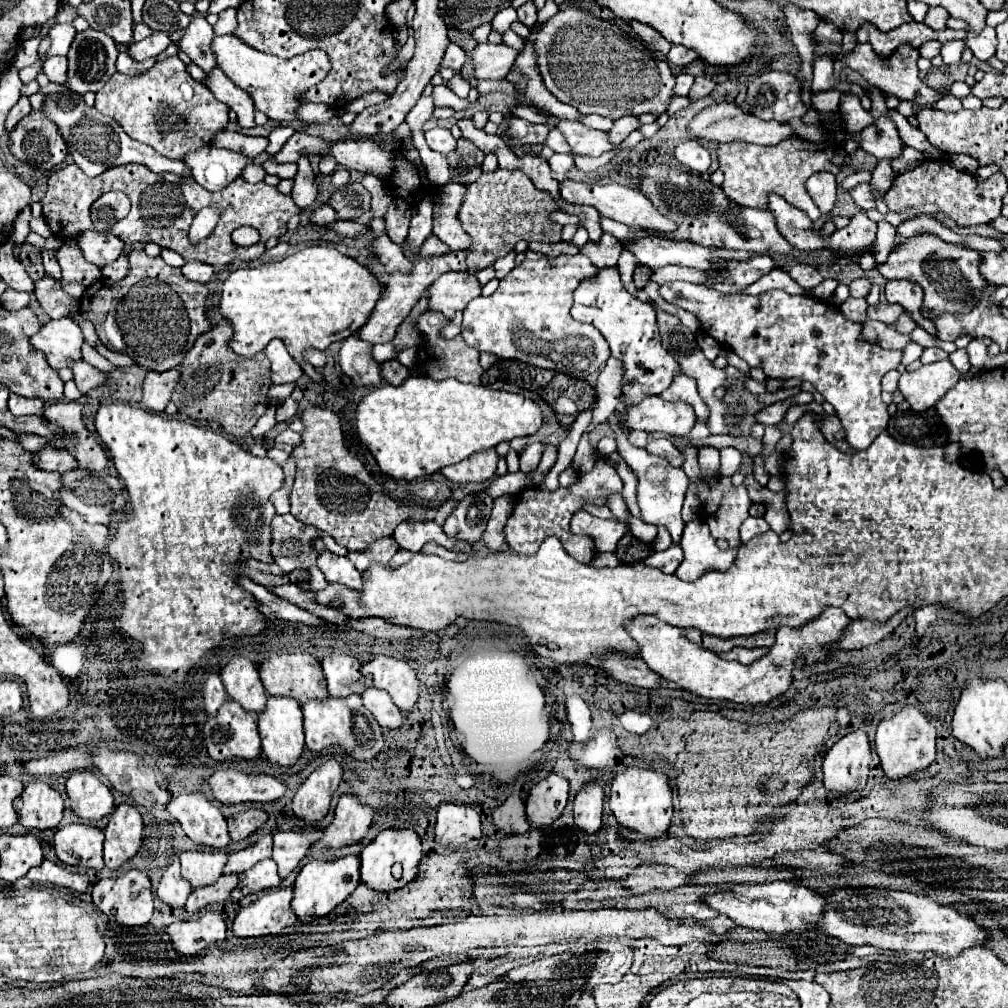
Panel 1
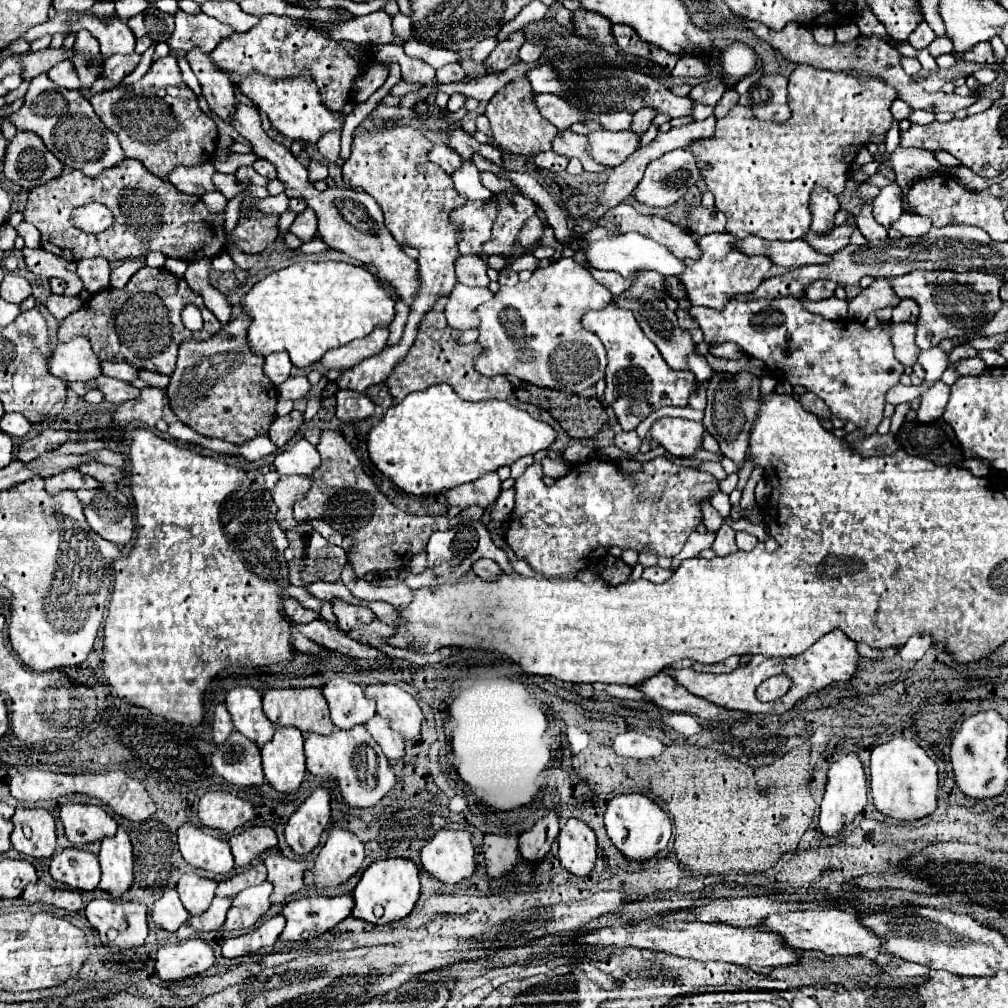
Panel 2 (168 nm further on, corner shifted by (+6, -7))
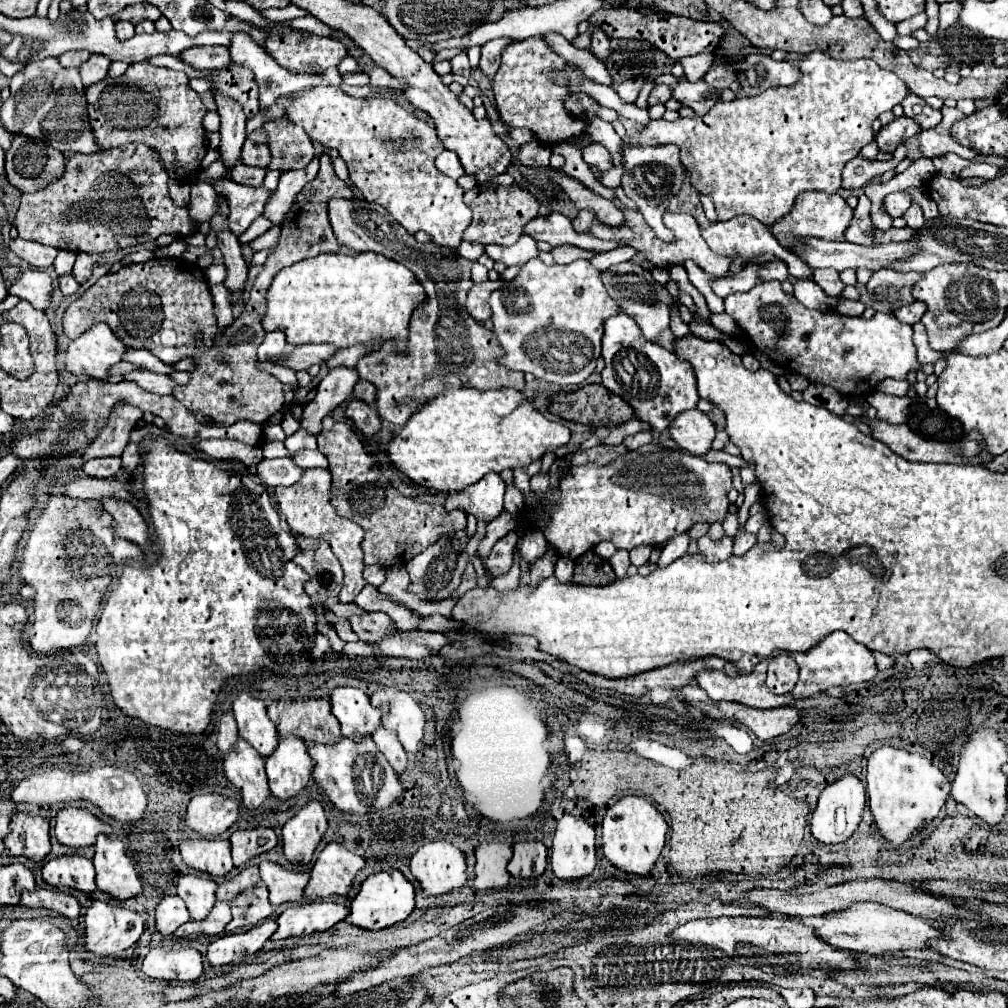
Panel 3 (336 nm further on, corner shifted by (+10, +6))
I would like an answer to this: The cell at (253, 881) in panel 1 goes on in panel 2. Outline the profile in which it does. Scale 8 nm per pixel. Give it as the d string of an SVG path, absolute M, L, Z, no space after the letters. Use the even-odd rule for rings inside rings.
M263 881L261 885L247 887L239 895L235 895L223 929L231 931L231 929L241 929L241 927L255 925L257 919L271 905L271 901L269 901L271 891L273 891L273 885L269 881Z

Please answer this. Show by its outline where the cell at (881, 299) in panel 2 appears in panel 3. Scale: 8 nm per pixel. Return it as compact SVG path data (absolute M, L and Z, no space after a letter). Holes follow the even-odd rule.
M879 270L873 272L871 280L867 282L867 290L875 302L889 302L891 312L901 308L903 304L915 302L911 288L915 282L921 280L919 272L897 272L897 270Z

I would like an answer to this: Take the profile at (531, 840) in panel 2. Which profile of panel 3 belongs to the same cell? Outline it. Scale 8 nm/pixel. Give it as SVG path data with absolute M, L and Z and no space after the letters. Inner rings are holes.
M519 842L513 846L513 858L507 866L513 878L537 878L545 872L547 848L541 842Z

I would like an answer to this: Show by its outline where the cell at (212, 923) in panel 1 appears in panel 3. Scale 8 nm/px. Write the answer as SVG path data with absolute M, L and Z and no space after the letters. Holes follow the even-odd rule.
M151 948L141 972L153 980L195 982L203 974L203 958L193 948Z

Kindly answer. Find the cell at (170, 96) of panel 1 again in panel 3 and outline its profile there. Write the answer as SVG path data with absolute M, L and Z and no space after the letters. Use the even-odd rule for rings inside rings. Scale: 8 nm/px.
M137 62L137 64L131 64L123 76L103 78L101 82L89 86L85 90L85 98L87 98L87 106L89 106L89 118L93 122L93 136L97 138L97 144L101 146L101 150L117 148L117 146L123 146L129 142L143 142L161 154L161 160L165 162L165 168L171 174L169 178L173 178L177 182L195 180L195 176L187 176L187 174L195 174L201 170L201 160L207 152L207 144L203 138L205 130L201 124L207 110L205 110L201 98L197 96L197 92L193 92L187 86L187 82L189 82L189 78L185 72L157 68L147 62Z

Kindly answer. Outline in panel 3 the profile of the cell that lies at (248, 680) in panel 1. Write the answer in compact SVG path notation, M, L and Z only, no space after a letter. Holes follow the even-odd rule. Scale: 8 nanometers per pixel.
M239 694L233 702L233 714L239 726L239 736L249 742L261 756L273 754L279 742L275 724L269 720L263 700L251 698L249 694Z

